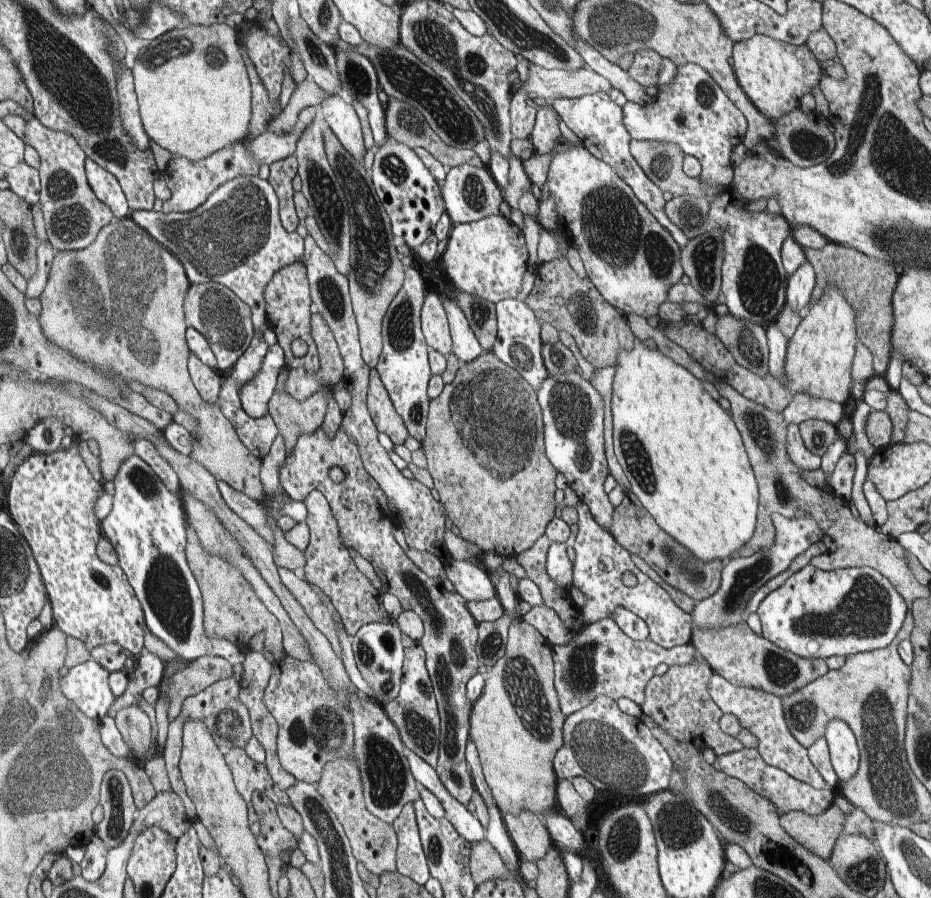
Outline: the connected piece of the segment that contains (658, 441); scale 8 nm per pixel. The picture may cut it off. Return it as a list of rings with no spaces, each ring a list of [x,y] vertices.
[[[637,340],[636,344],[630,349],[622,349],[618,356],[617,363],[614,365],[614,388],[612,388],[612,416],[614,416],[614,450],[618,456],[618,462],[630,482],[632,498],[638,499],[642,506],[654,517],[659,525],[670,536],[673,536],[680,544],[689,549],[690,554],[698,557],[702,562],[720,559],[724,562],[734,558],[737,552],[752,539],[757,521],[759,505],[759,490],[755,479],[752,465],[749,461],[740,432],[736,430],[732,418],[728,411],[724,412],[719,402],[704,389],[700,379],[692,375],[690,371],[676,361],[666,357],[658,348],[649,348],[643,341]]]

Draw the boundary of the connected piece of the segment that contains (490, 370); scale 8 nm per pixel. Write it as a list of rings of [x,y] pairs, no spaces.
[[[490,350],[475,358],[473,361],[467,362],[460,366],[460,372],[456,373],[456,378],[451,383],[445,385],[440,396],[433,398],[430,403],[428,430],[430,434],[422,441],[424,454],[428,458],[428,470],[434,478],[434,488],[438,488],[440,502],[443,504],[449,521],[452,525],[460,530],[461,537],[469,542],[474,542],[481,550],[481,554],[494,553],[503,556],[503,558],[520,555],[522,551],[532,547],[538,539],[544,534],[546,524],[550,524],[554,519],[554,492],[556,492],[556,476],[558,472],[554,465],[550,462],[548,453],[544,446],[544,414],[540,414],[540,406],[538,406],[538,389],[529,383],[520,372],[514,372],[514,368],[510,368],[509,364],[504,364]]]

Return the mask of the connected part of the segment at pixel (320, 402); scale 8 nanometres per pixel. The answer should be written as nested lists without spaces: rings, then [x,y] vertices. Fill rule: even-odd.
[[[288,366],[285,368],[279,375],[279,391],[273,394],[269,402],[269,413],[284,437],[287,457],[302,435],[312,435],[318,427],[322,426],[329,410],[329,398],[333,398],[335,386],[326,388],[329,396],[318,391],[304,401],[296,400],[290,396],[290,393],[284,391],[290,370]]]

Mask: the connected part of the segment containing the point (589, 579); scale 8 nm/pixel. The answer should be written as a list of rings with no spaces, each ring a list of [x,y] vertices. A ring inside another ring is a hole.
[[[578,501],[575,508],[578,512],[578,534],[576,534],[576,543],[573,547],[576,558],[573,562],[573,582],[570,589],[580,589],[586,595],[587,600],[580,609],[584,615],[585,624],[611,618],[618,607],[624,607],[646,621],[650,630],[650,639],[656,644],[671,649],[692,643],[692,614],[676,606],[664,588],[634,565],[630,552],[610,532],[598,524],[593,513],[590,512],[589,505]],[[628,570],[636,575],[637,584],[634,587],[628,587],[622,583],[622,574]]]

